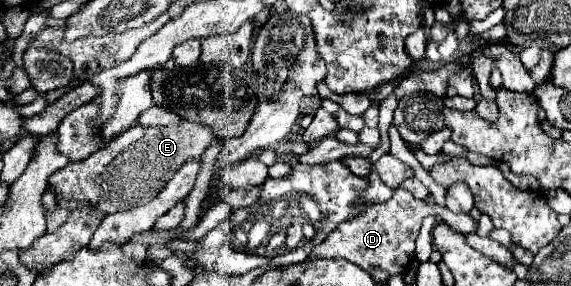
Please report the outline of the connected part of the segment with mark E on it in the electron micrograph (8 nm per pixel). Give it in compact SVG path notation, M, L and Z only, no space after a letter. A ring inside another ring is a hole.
M175 123L169 127L143 127L121 133L113 141L97 149L89 159L67 165L53 173L49 179L51 187L63 197L85 197L91 205L97 205L103 213L115 213L119 209L131 209L149 203L167 185L175 171L189 159L201 161L205 149L215 141L209 127L201 123Z

